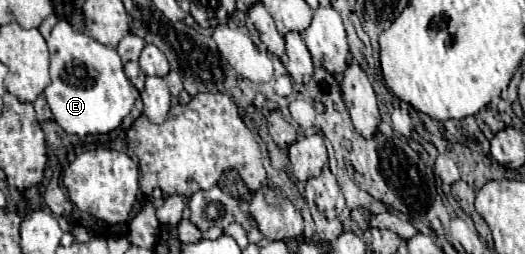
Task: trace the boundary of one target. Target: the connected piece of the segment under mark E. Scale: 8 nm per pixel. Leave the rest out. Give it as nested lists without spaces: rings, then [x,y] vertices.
[[[59,20],[47,40],[49,50],[57,50],[59,58],[51,60],[51,84],[45,88],[47,104],[55,122],[67,132],[77,136],[109,134],[117,130],[123,118],[133,110],[139,92],[127,78],[123,62],[113,46],[99,44],[95,38],[77,32],[67,20]]]

